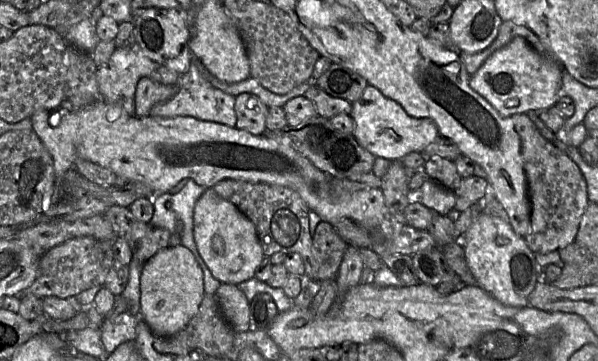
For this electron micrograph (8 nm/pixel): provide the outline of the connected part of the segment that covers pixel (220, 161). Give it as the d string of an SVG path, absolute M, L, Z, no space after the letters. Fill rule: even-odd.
M103 99L78 111L59 108L61 123L58 126L49 124L52 111L37 110L30 119L32 130L53 159L55 181L75 167L75 161L81 158L110 169L119 178L143 182L156 195L169 192L184 178L193 179L207 189L223 179L235 179L289 187L300 195L309 210L331 225L341 218L349 218L361 227L370 228L387 217L381 188L334 194L325 172L288 143L262 134L253 135L236 126L191 116L131 116L118 104Z

